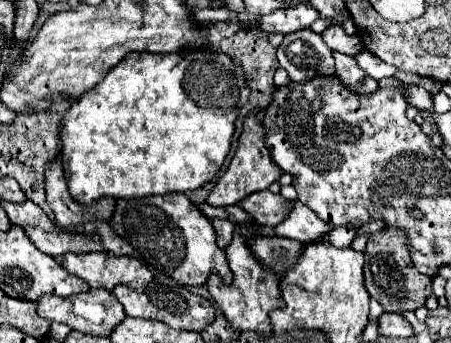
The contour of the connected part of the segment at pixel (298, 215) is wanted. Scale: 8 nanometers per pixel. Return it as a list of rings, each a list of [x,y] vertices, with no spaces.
[[[293,201],[293,211],[289,213],[289,219],[285,223],[279,223],[275,227],[277,235],[297,239],[301,243],[315,243],[319,239],[327,239],[331,233],[331,227],[325,225],[309,207],[305,207],[299,201]]]

